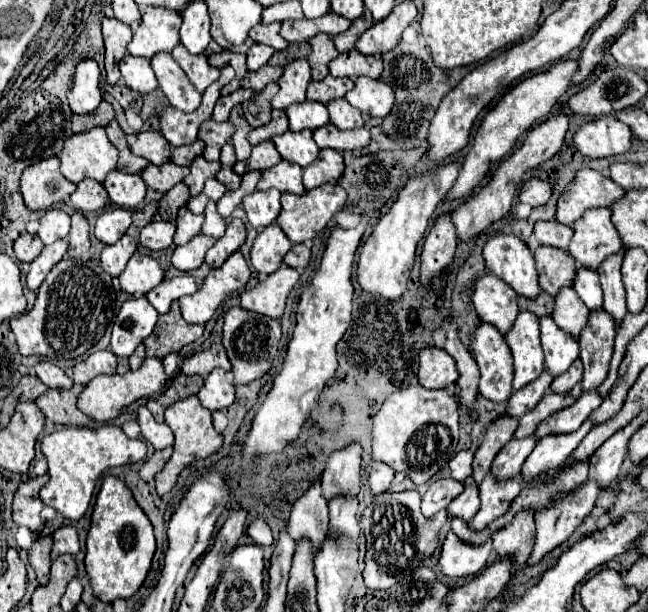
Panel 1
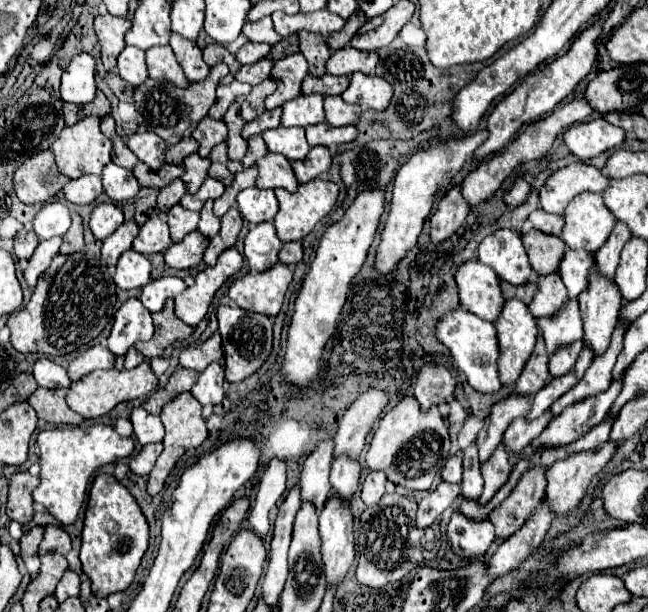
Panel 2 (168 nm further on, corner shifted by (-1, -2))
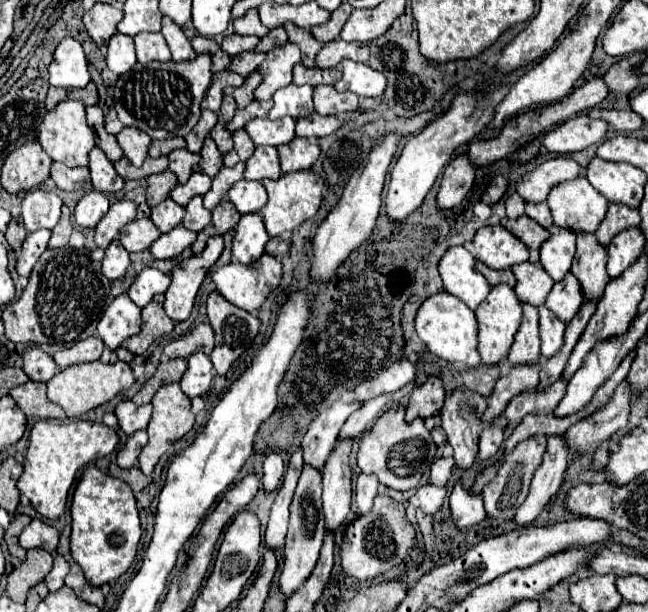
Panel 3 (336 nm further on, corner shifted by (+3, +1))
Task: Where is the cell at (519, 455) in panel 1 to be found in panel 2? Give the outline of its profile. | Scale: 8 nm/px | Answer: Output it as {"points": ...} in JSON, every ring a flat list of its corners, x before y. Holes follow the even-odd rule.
{"points":[[547,410,545,414,541,414,539,418,535,418,531,422,527,422,525,418,515,418,503,434,503,446,507,450,521,452,541,434,541,430,545,430,545,426,551,422,551,418,553,418,551,410]]}

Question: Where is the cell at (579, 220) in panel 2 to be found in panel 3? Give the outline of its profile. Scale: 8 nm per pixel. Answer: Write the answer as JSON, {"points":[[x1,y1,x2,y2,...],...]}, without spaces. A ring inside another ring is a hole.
{"points":[[585,177,553,187,547,203,555,225,575,233,595,233,609,207,609,201]]}

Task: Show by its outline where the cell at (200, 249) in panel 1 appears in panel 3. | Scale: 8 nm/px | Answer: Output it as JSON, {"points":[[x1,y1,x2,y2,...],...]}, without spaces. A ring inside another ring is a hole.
{"points":[[175,227,169,233,163,233,153,245,151,253,155,259,175,259,179,257,185,249,193,245,193,239,197,239,197,233,185,229,185,227]]}

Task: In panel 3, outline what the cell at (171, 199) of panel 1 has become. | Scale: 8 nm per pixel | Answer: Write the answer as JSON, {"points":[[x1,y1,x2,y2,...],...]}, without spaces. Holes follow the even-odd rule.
{"points":[[163,171,157,175,151,175,147,179,147,203,149,207,155,207,157,203,165,201,169,197,169,193,173,191,173,187,177,185,177,177,171,171]]}

